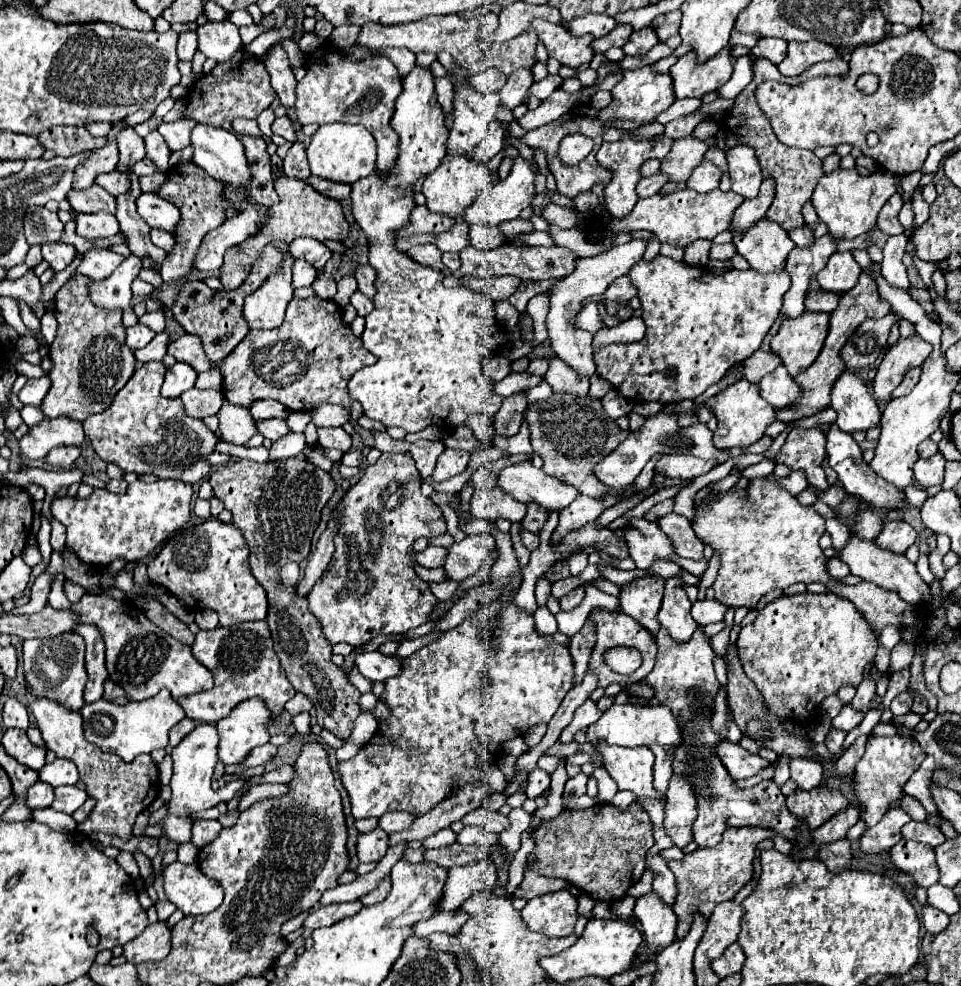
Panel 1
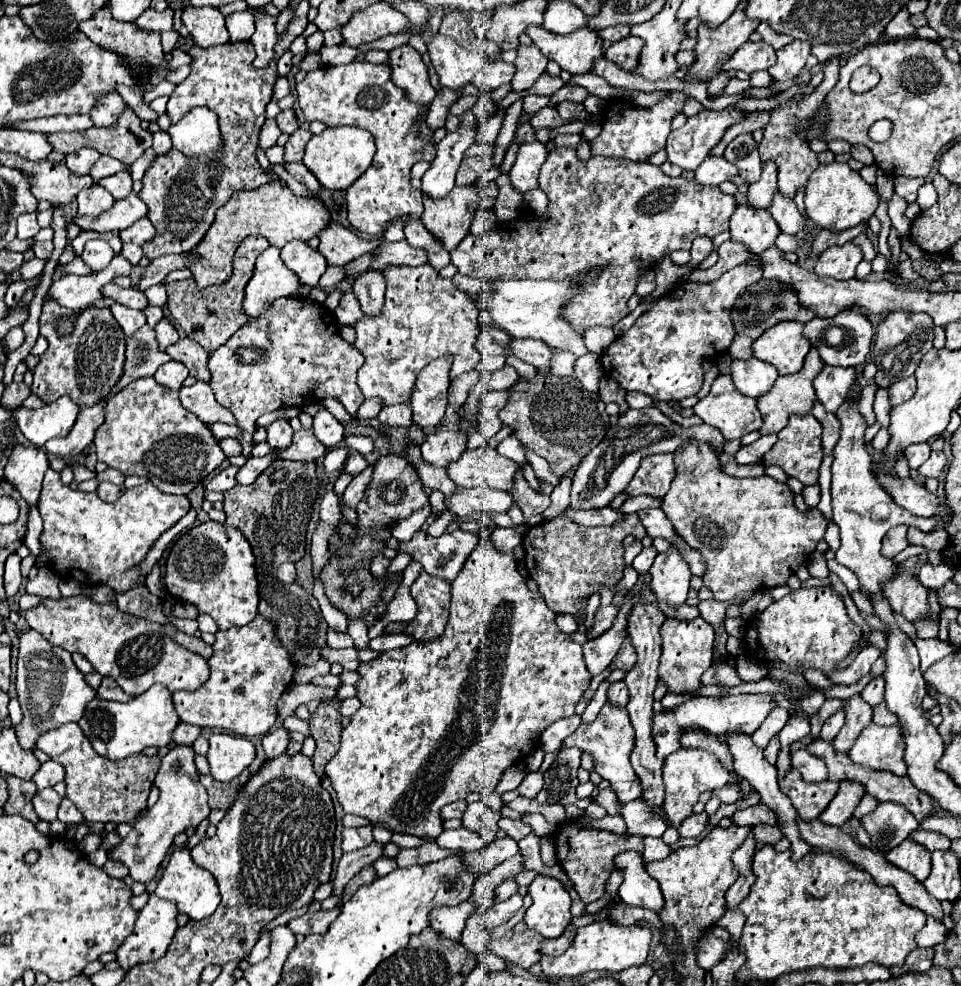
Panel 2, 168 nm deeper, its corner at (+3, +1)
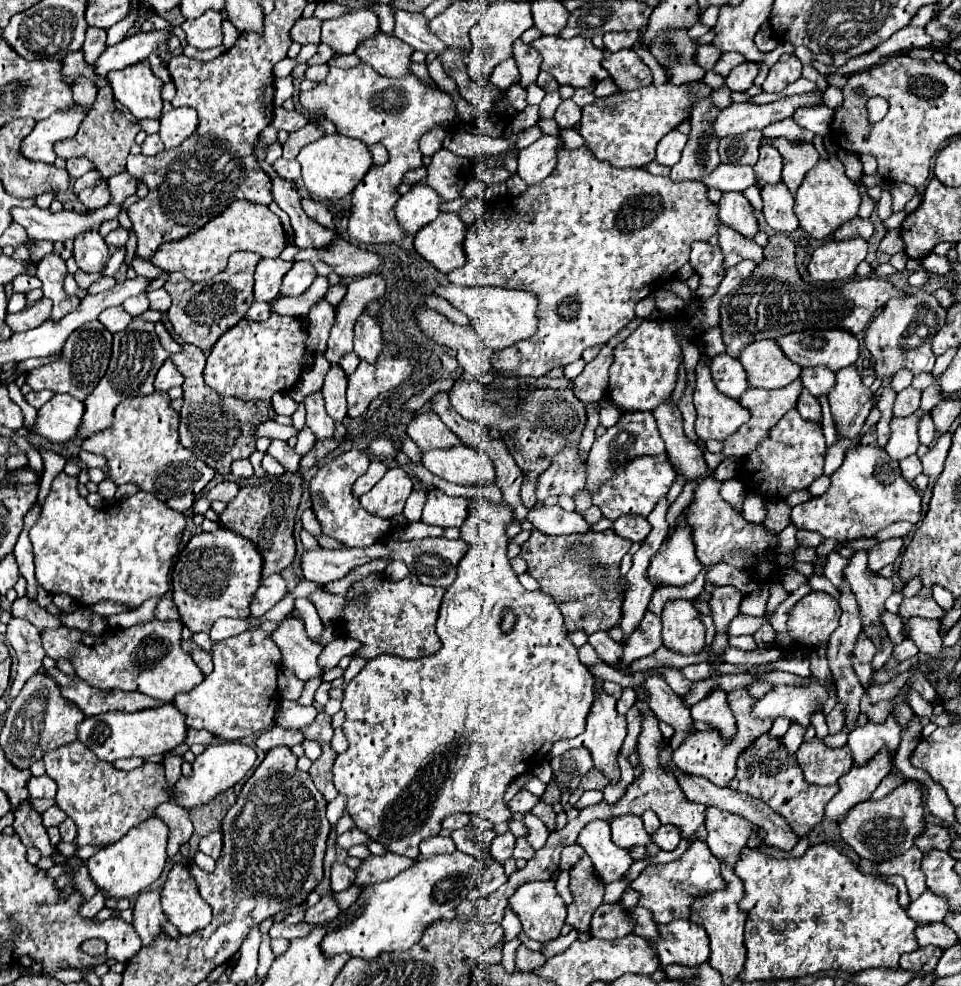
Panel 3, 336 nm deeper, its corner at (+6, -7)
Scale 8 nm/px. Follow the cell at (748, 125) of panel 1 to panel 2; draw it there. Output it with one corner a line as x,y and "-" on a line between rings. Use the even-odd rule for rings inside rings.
829,58
829,60
825,62
825,70
823,70
823,72
825,72
825,78
823,78
821,86
819,86
813,94
805,96
805,100
803,100
801,104
789,100
785,106
781,106
781,108
777,108
777,110
771,112
771,122
767,124
767,128
765,128
765,138
763,138
763,142
759,144
761,160
763,160
763,162
773,160
773,162
777,164
777,168
779,168
779,190
785,192
785,196
789,196
789,198
795,196
795,190
797,190
799,186
805,186
805,184
807,184
809,174
819,166
817,154
807,146
807,140
805,140
803,132
797,130
797,116
815,116
815,112
817,112
817,108
821,106
821,102
823,102
823,98
827,96
827,92
837,84
839,58

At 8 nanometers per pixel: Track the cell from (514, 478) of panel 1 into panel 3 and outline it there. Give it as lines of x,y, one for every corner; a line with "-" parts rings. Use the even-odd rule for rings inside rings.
470,446
430,450
422,454
422,462
428,472
458,486
482,486
494,484
496,480
490,458

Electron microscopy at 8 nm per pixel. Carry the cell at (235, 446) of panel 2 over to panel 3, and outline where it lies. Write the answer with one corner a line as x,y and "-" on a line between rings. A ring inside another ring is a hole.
236,460
232,464
232,474
238,476
238,478
250,478
254,474
250,460

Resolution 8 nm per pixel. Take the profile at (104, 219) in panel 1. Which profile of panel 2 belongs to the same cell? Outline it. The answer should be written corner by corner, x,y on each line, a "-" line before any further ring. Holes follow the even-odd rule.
93,184
77,194
77,204
79,216
99,216
109,204
113,204
113,196
103,186

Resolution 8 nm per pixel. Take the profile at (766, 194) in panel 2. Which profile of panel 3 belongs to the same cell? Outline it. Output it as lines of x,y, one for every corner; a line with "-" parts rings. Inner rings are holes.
762,142
760,144
760,158
754,166
756,178
758,178
758,188
764,188
766,184
776,184
780,182
780,174
782,174
782,156
776,148
772,148
770,144

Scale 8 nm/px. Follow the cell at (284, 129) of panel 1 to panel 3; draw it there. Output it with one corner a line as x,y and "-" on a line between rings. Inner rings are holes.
274,108
274,114
272,114
272,126
276,130
284,130
284,132
294,132
294,130
300,130
302,126
306,126
308,120
304,114
292,110
292,112
286,112
284,108

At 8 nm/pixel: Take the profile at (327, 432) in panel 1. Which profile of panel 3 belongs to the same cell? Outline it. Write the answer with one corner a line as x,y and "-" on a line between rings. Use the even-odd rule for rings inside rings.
316,392
316,394
306,396
304,398
304,406
306,406
306,424
314,432
316,440
334,438
336,426
334,426
334,420
326,414
322,394

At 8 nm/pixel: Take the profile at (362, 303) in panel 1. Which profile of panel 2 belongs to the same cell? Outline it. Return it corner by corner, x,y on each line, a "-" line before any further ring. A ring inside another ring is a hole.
345,292
339,300
339,306
335,308
335,320
343,326
355,326
361,318
363,318
363,312
359,308
359,300
353,292

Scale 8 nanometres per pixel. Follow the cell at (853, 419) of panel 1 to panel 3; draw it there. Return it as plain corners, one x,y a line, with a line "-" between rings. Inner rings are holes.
816,366
816,368
804,368
802,374
802,384
804,388
812,394
812,396
828,396
830,390
834,388
834,378
836,374
830,372
828,368
822,368
822,366

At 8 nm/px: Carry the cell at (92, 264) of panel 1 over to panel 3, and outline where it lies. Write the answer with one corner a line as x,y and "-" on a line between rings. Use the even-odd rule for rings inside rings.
86,232
74,240
74,260
84,272
102,272
108,256
108,246
98,232

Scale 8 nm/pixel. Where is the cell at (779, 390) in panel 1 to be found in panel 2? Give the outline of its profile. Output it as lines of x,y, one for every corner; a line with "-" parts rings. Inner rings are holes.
757,358
733,360
731,362
731,380
741,394
759,398
777,380
777,370

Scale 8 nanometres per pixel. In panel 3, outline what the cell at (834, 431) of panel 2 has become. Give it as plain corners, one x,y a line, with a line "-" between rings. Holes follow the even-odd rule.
802,390
802,394
800,394
798,404
796,404
796,410
800,412
800,416
802,416
804,420
812,420
812,422
816,422
816,424
822,422
820,402
818,402
814,396
810,396
810,392
806,392
806,390

